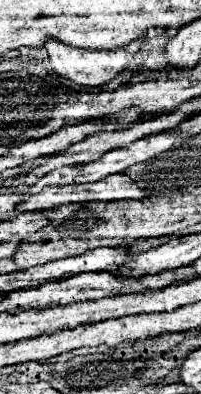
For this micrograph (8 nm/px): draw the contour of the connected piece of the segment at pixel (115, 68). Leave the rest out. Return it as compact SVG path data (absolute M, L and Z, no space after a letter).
M47 39L45 49L49 53L51 67L55 69L57 75L61 75L77 85L85 85L85 87L101 87L101 85L109 83L111 79L115 79L125 69L129 57L135 53L131 47L107 49L107 51L103 51L103 49L77 49L77 47L69 47L57 39Z

